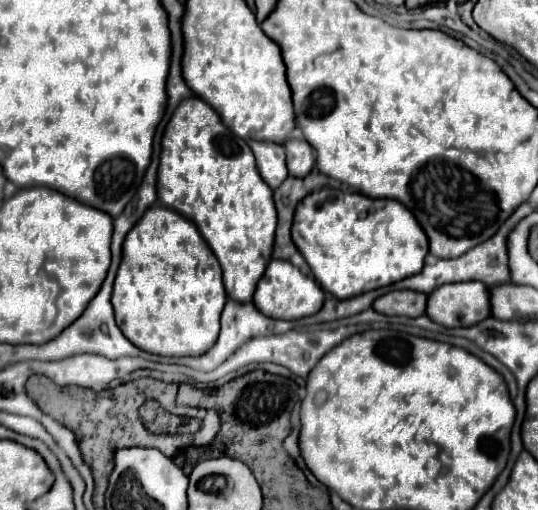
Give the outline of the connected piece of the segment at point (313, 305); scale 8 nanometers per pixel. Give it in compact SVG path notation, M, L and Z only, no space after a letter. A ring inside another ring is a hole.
M271 260L269 262L261 282L257 284L255 296L253 296L253 304L257 306L257 310L269 318L275 318L275 320L305 318L309 314L319 312L323 302L325 302L325 292L321 290L317 280L303 274L297 266L293 266L287 260Z

